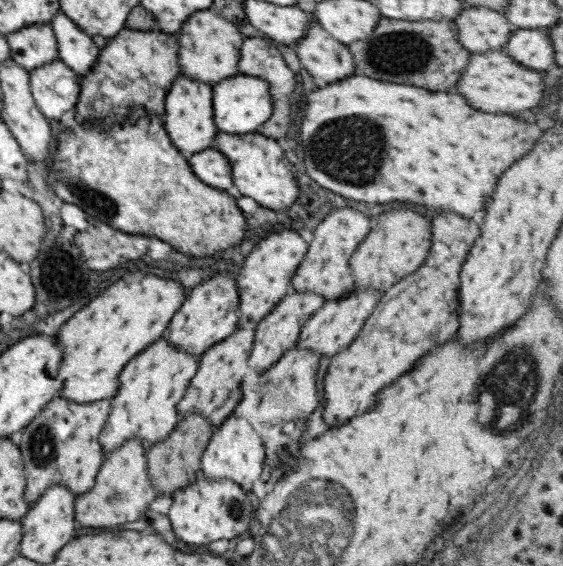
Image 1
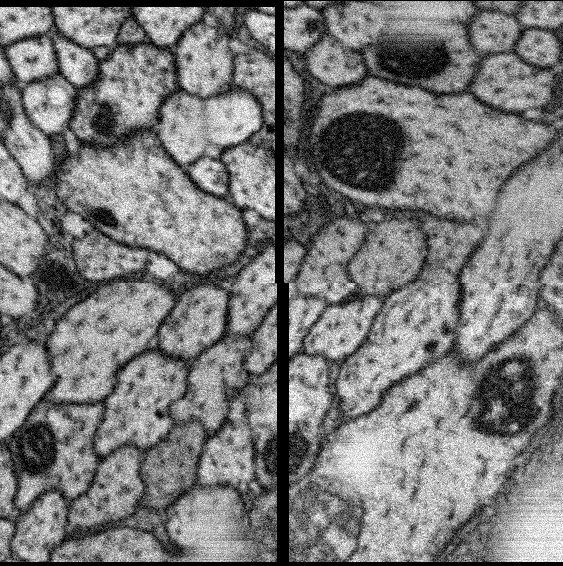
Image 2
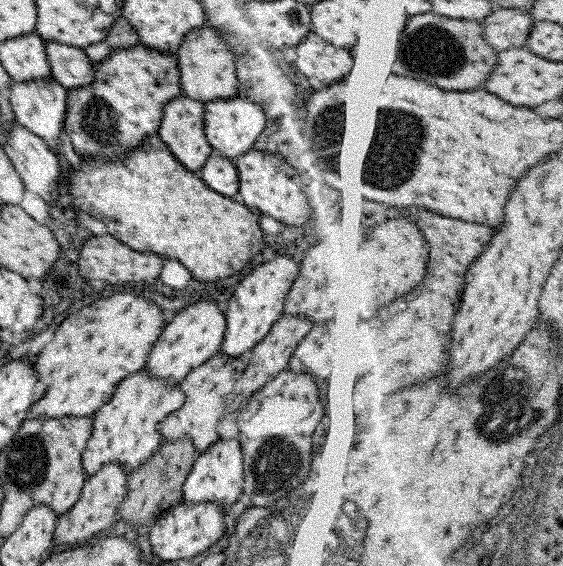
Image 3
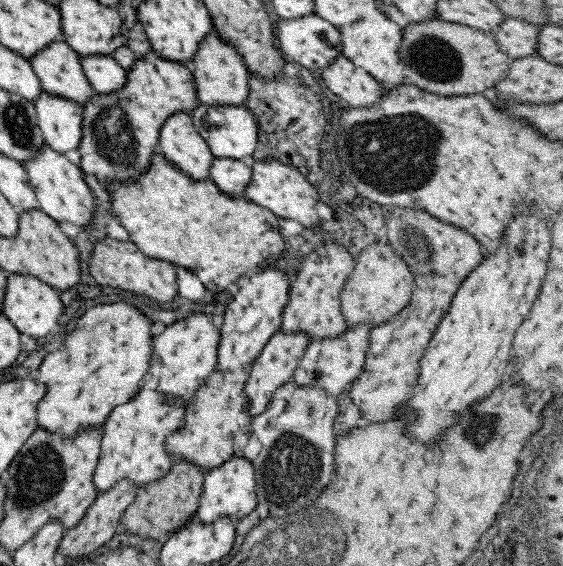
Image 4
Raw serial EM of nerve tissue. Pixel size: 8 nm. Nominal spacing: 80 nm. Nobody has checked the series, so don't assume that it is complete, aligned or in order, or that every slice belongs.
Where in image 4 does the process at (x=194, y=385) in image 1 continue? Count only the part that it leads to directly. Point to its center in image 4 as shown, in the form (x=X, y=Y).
(x=217, y=426)

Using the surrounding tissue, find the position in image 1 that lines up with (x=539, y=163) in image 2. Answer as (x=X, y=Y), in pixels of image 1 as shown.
(x=537, y=163)

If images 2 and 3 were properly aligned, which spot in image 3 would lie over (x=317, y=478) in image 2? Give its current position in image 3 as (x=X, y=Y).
(x=300, y=487)

